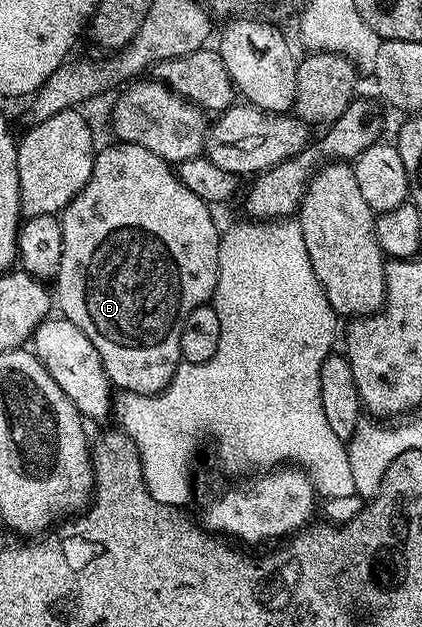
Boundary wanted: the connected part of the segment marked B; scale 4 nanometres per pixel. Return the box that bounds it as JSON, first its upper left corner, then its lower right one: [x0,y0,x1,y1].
[56,142,220,395]

